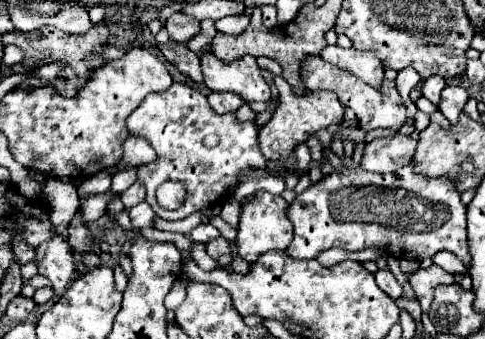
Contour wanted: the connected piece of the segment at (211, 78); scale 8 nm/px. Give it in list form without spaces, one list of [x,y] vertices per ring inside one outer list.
[[[214,53],[202,55],[204,83],[210,91],[234,91],[244,101],[270,101],[270,87],[260,75],[256,57],[244,55],[230,63],[220,61]]]

